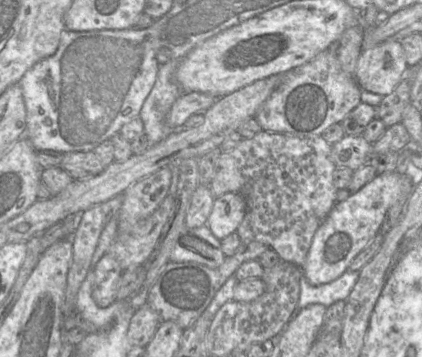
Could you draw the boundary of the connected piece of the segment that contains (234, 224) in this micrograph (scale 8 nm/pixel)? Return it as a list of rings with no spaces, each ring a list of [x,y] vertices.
[[[228,192],[214,200],[207,226],[219,240],[236,232],[247,211],[245,199],[238,193]]]

